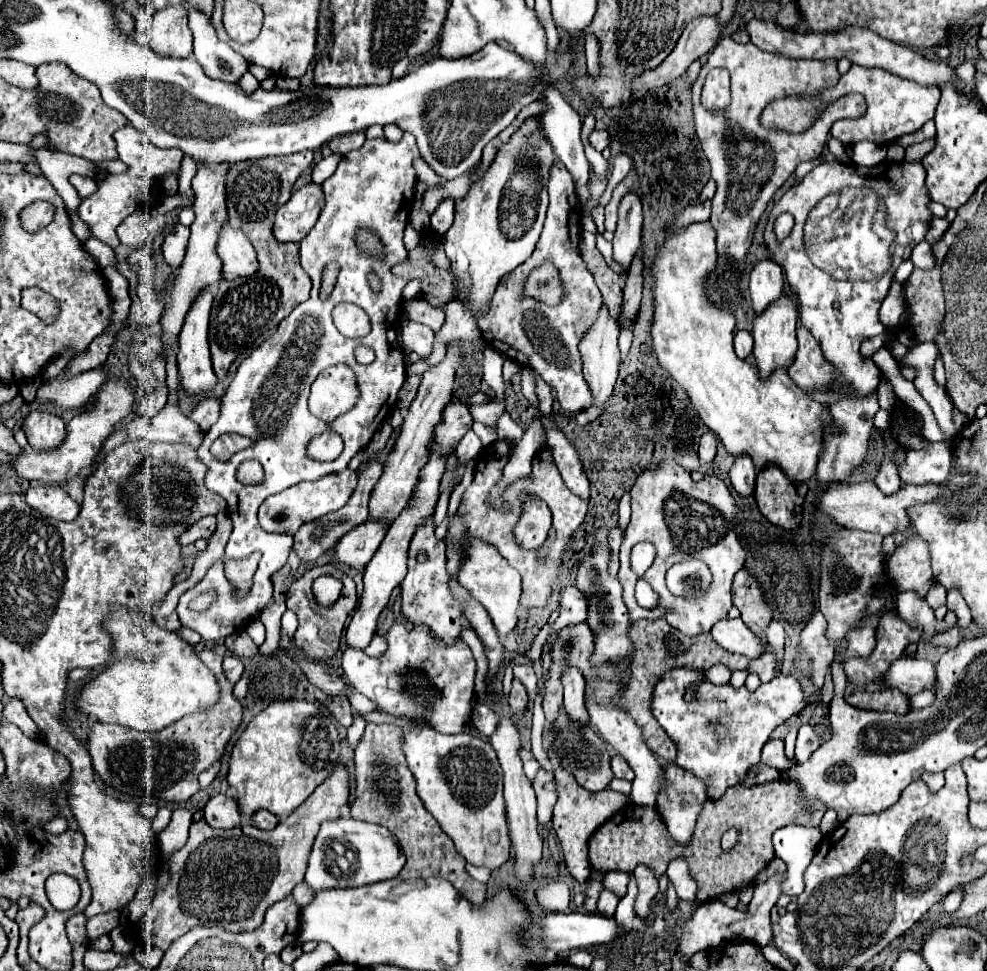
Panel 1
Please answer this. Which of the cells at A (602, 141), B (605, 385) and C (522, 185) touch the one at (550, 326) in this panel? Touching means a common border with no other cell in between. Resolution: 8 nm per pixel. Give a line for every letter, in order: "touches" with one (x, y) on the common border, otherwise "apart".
A: apart
B: touches (581, 358)
C: touches (534, 247)

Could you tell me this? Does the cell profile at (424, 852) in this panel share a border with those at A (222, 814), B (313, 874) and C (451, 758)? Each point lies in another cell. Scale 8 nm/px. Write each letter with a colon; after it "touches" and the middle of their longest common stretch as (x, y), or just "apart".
A: apart
B: touches (391, 835)
C: touches (424, 803)

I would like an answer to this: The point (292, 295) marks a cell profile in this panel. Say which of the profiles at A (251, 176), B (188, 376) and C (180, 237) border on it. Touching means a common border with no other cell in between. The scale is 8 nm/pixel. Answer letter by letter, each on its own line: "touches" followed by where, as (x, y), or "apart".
A: touches (256, 219)
B: touches (209, 346)
C: apart

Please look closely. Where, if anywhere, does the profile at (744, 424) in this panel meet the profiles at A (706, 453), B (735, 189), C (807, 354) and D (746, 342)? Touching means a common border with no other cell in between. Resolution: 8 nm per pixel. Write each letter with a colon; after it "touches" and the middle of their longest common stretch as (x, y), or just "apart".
A: touches (714, 432)
B: touches (715, 236)
C: touches (795, 382)
D: touches (734, 349)

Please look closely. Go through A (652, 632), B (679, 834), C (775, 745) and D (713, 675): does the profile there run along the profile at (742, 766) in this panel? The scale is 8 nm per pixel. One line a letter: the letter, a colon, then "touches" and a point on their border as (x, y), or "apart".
A: touches (655, 716)
B: touches (695, 777)
C: touches (762, 749)
D: touches (712, 682)

